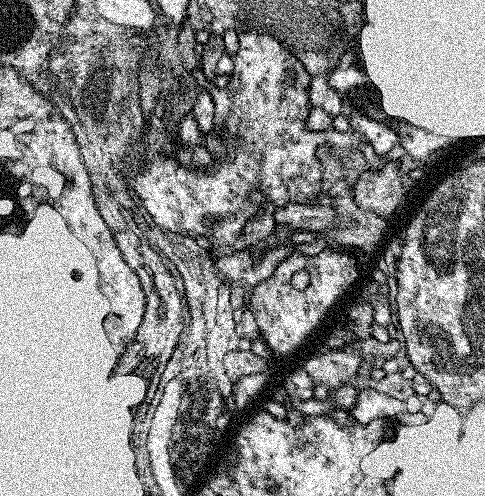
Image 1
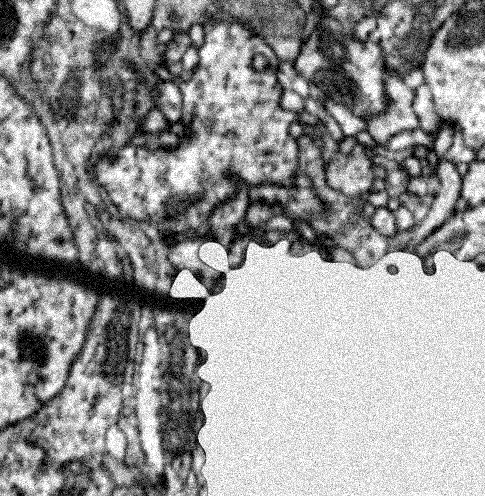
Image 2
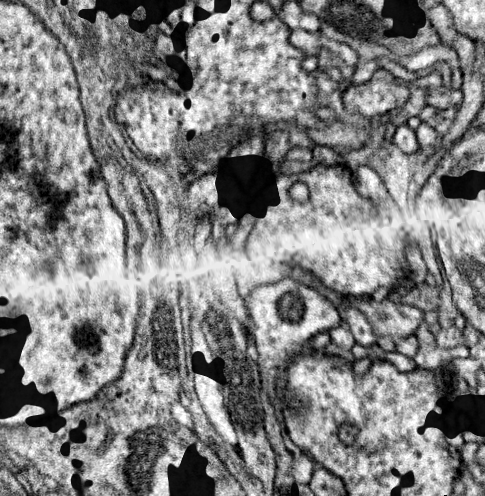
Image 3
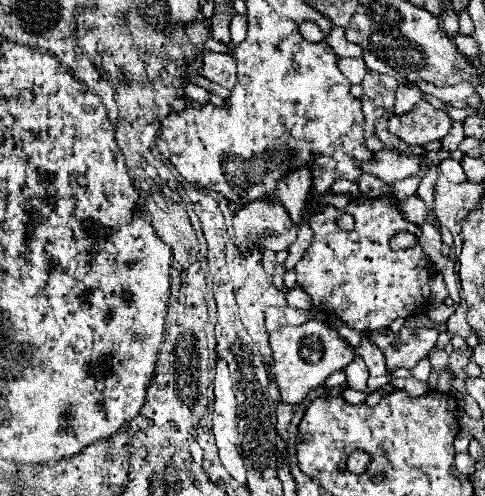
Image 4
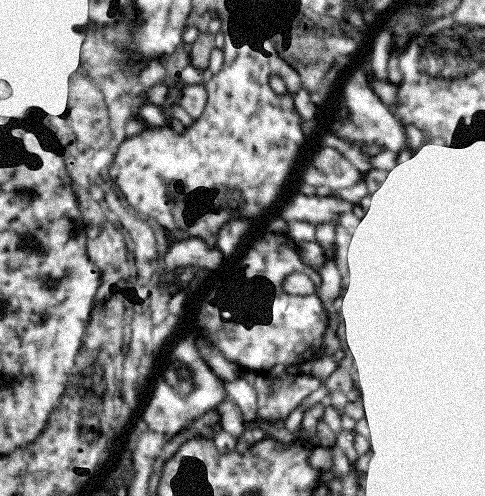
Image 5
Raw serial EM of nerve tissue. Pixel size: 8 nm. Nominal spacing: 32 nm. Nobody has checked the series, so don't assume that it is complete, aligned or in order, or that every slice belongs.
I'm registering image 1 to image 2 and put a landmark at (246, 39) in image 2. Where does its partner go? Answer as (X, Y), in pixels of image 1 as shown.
(276, 51)

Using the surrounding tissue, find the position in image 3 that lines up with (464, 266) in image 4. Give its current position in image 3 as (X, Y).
(440, 238)

